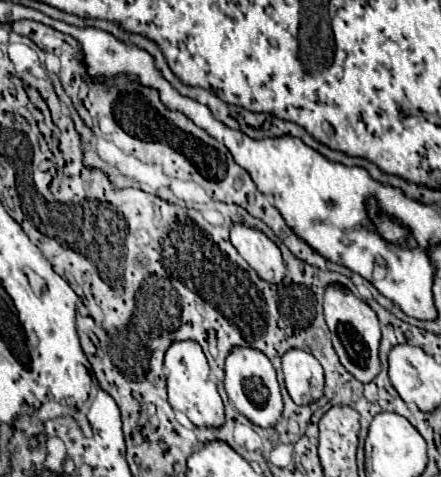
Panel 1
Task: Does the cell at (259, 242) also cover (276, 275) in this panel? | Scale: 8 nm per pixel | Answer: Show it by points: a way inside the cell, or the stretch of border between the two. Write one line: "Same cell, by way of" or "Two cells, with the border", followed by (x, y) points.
Same cell, by way of (278, 272)

